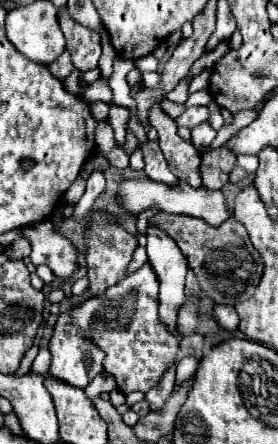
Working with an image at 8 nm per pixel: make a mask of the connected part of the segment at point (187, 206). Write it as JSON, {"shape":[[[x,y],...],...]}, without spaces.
{"shape":[[[148,178],[146,180],[122,180],[122,184],[118,186],[118,200],[120,200],[120,206],[132,214],[142,214],[150,208],[156,208],[156,210],[168,212],[168,214],[196,216],[212,226],[214,224],[218,226],[232,216],[232,210],[226,204],[226,198],[222,192],[214,192],[208,188],[188,188],[188,184],[180,184],[180,182],[176,186],[168,186],[162,182],[148,180]]]}

